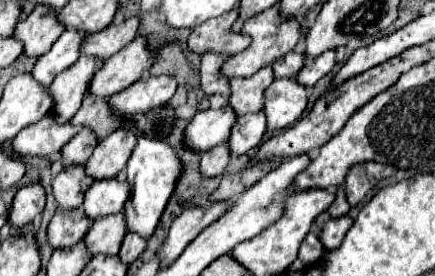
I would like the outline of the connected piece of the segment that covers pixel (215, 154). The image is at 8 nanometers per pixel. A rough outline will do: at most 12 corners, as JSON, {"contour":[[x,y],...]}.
{"contour":[[227,143],[201,155],[205,177],[223,175],[231,153]]}

